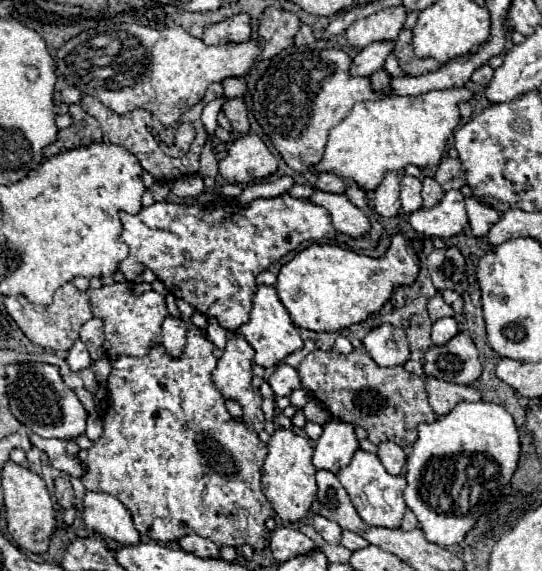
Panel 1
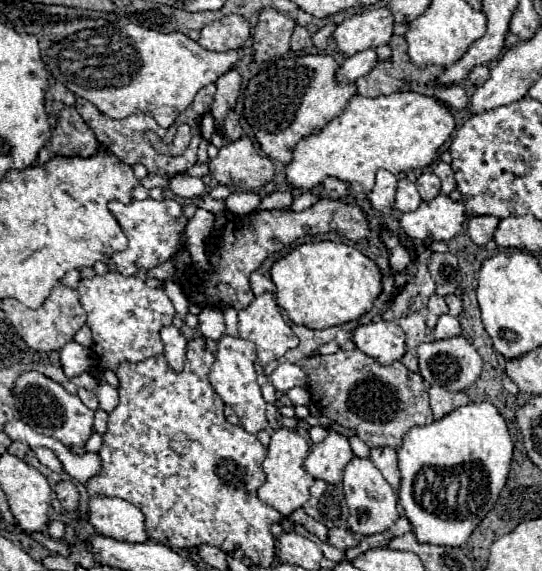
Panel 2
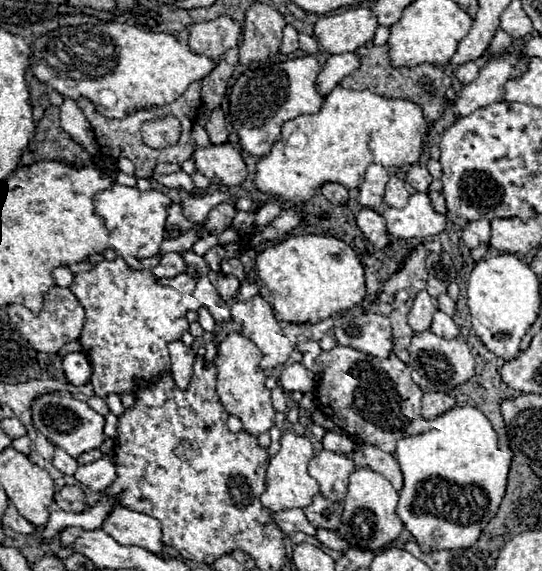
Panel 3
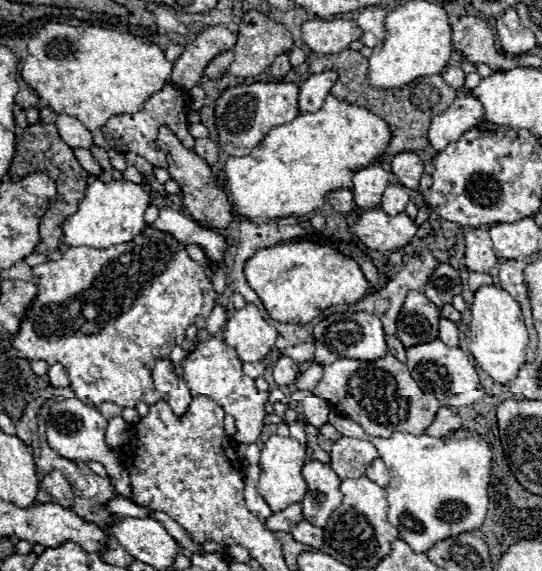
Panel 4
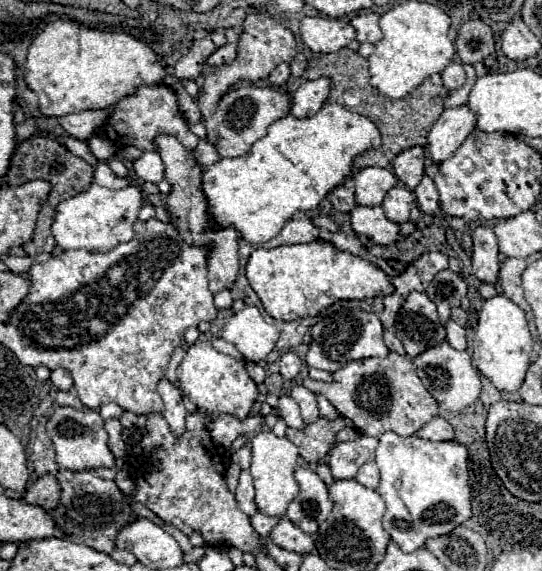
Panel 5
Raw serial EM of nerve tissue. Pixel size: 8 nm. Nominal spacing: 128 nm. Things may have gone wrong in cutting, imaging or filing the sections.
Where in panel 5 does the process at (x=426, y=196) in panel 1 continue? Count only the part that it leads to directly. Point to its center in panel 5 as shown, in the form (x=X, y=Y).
(x=409, y=165)

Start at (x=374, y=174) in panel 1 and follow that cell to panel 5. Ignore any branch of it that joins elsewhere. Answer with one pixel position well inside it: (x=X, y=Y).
(x=299, y=162)

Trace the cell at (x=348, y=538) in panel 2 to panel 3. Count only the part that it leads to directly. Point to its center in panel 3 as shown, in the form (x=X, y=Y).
(x=327, y=538)

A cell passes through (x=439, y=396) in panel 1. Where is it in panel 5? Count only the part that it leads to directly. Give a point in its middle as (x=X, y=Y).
(x=438, y=430)

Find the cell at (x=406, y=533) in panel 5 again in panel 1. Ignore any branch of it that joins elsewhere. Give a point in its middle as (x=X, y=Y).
(x=462, y=462)

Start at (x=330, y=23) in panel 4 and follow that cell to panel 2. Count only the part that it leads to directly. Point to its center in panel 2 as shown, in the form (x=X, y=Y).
(x=373, y=28)

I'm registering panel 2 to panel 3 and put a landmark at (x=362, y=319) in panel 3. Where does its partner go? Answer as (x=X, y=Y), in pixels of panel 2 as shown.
(x=369, y=323)

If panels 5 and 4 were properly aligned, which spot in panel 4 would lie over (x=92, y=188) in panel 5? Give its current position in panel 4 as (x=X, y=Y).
(x=87, y=188)

